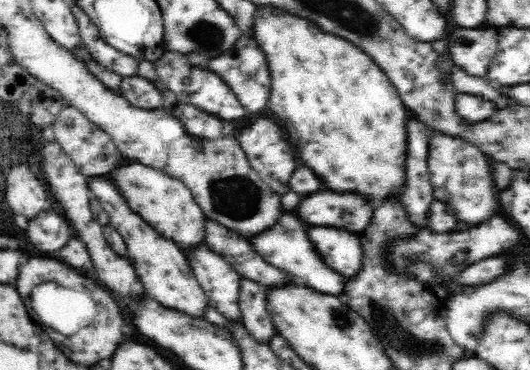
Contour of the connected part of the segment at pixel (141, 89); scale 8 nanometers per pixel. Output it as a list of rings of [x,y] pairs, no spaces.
[[[142,76],[122,77],[118,93],[138,108],[151,110],[162,107],[163,95],[160,90]]]

